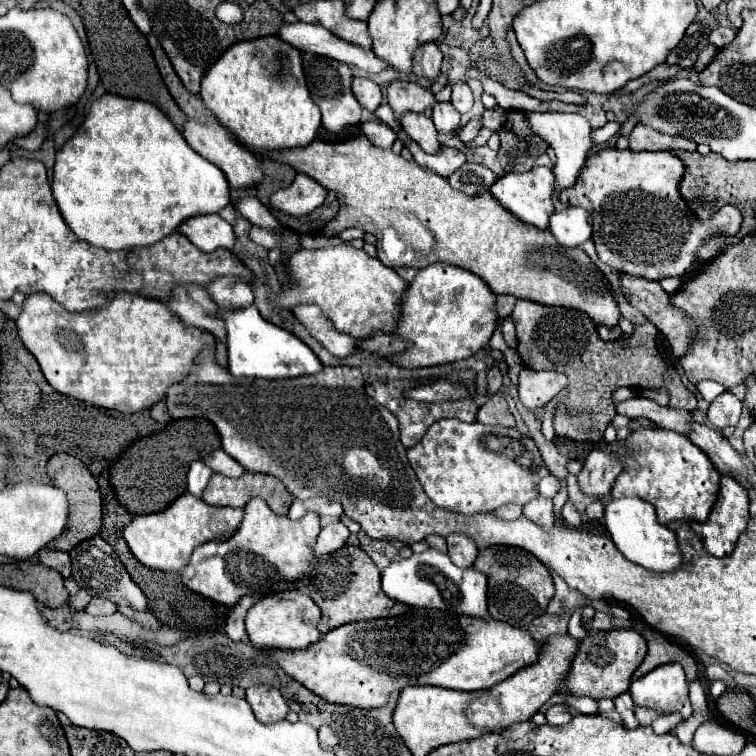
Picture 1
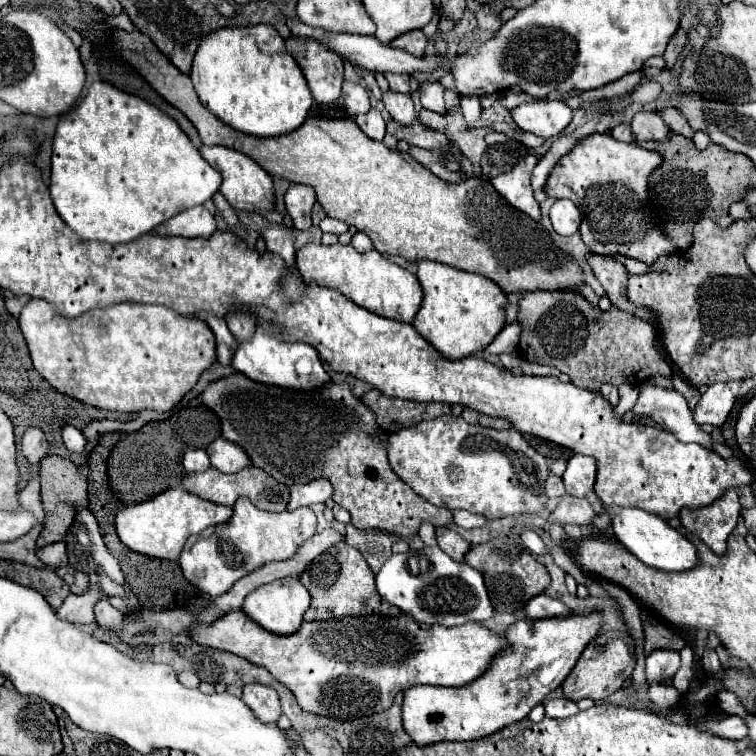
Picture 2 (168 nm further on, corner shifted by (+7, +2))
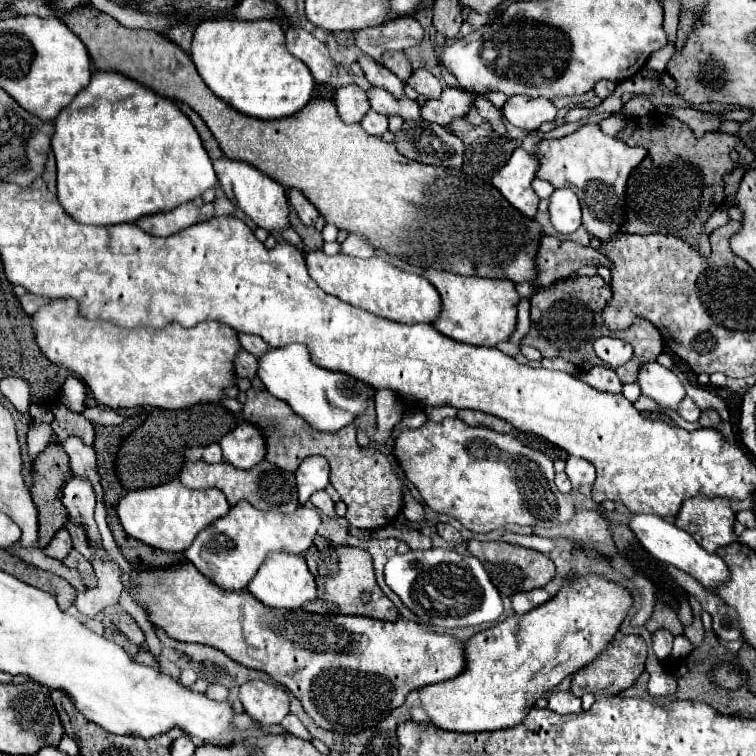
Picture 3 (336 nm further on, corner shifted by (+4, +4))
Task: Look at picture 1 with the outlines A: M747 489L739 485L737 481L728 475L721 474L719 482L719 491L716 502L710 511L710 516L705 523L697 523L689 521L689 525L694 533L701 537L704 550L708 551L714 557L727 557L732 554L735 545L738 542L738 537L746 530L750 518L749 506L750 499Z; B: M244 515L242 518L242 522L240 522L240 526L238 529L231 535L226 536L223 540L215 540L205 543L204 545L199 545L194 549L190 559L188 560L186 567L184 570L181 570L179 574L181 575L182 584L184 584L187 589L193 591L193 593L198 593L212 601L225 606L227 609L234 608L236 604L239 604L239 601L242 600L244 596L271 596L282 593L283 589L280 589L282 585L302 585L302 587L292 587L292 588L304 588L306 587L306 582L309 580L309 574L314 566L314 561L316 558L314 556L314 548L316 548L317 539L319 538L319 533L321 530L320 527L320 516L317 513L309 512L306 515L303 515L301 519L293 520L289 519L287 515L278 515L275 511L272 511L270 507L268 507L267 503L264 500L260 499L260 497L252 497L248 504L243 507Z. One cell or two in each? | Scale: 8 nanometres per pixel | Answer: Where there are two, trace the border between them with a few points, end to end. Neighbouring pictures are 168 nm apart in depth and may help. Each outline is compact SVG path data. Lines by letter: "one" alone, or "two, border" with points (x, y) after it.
A: one
B: one

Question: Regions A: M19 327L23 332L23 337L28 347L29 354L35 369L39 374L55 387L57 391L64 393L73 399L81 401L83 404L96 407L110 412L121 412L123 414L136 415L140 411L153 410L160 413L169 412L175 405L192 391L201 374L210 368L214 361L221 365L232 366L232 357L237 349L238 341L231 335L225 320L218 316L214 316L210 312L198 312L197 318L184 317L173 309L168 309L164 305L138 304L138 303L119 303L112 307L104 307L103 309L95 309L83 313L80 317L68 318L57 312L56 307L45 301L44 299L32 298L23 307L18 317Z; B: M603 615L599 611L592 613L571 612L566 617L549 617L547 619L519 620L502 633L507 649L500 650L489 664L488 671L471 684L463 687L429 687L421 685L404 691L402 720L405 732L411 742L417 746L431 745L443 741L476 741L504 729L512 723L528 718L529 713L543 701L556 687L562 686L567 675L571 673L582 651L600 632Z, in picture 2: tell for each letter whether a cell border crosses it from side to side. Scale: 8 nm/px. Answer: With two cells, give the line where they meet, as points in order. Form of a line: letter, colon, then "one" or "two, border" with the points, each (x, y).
A: two, border (197, 318), (200, 318), (213, 333), (217, 351), (216, 360)
B: one

